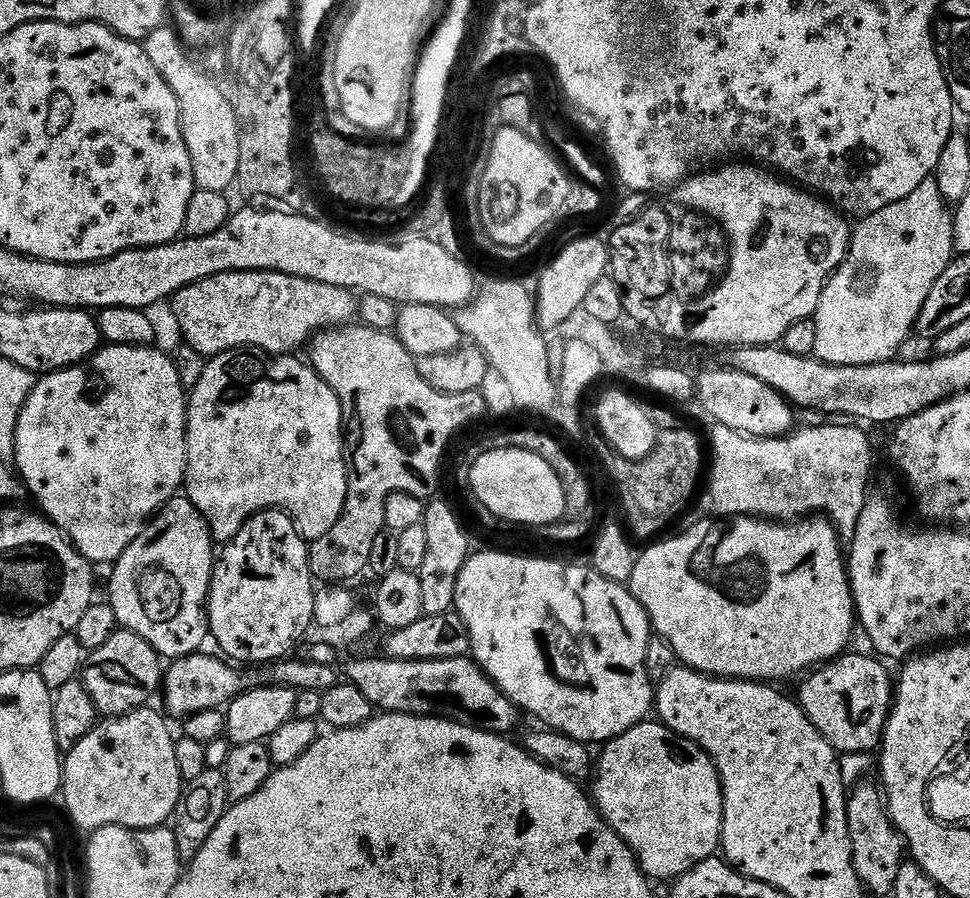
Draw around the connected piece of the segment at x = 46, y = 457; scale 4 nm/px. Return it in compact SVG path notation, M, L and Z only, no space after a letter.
M110 344L101 347L85 363L74 368L58 370L41 375L37 379L30 398L26 398L26 406L22 406L22 414L18 418L16 431L16 455L14 467L25 489L40 505L39 511L47 516L65 537L73 548L93 565L111 565L138 538L144 525L181 491L184 475L186 474L186 458L188 457L188 396L186 384L180 381L180 372L176 364L164 352L159 352L156 346L118 346Z

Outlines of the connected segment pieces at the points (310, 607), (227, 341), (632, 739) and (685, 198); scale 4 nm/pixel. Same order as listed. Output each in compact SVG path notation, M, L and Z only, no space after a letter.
M283 510L256 513L242 526L233 540L223 545L212 569L208 591L208 631L229 661L248 666L267 666L285 659L288 652L313 627L314 602L317 589L308 561L309 545L298 534L296 523Z
M223 272L205 280L194 282L171 297L172 312L184 340L203 358L211 358L223 352L259 350L269 356L286 356L299 353L299 348L309 343L317 332L325 328L347 325L357 315L358 300L347 288L326 286L326 282L314 282L281 272Z
M659 722L635 724L601 747L594 764L590 795L604 820L628 843L649 881L675 882L703 860L713 859L721 851L720 835L724 821L724 795L720 775L711 756L692 740L679 736Z
M732 162L727 166L717 167L715 170L701 172L704 172L701 176L696 176L697 174L689 175L681 180L675 188L665 191L655 198L640 194L640 206L642 208L656 208L668 220L668 234L666 234L666 242L664 242L664 248L662 248L664 258L666 258L668 286L658 296L644 296L644 294L638 294L638 292L625 292L632 288L632 284L620 287L624 291L624 315L629 321L632 319L634 323L641 324L642 327L658 336L666 336L670 340L685 340L688 344L720 344L719 346L729 348L762 346L763 344L779 345L784 339L786 330L790 330L790 326L794 326L794 322L811 320L815 317L818 302L822 298L824 283L849 255L850 224L849 228L847 224L849 221L831 203L825 202L819 195L808 190L801 190L799 187L785 182L779 175L773 174L763 167L753 166L748 162Z

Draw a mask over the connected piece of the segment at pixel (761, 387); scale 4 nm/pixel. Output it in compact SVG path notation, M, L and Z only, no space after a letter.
M716 366L713 372L699 373L696 382L698 404L701 404L713 417L715 423L730 426L730 430L744 436L759 436L762 439L785 437L793 431L793 405L778 394L766 382L750 378L750 374L735 372L732 368Z

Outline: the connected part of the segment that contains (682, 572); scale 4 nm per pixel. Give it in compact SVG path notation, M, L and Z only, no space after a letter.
M820 514L807 518L797 518L791 522L777 522L771 518L758 516L729 516L711 518L693 526L689 532L680 532L669 540L657 539L645 552L636 557L634 574L630 581L630 591L634 599L646 610L648 621L652 623L655 635L664 639L676 655L677 661L685 668L704 672L707 676L721 676L724 680L755 680L757 682L780 682L791 676L799 677L817 666L823 666L845 655L852 631L857 631L856 603L852 601L852 587L848 581L846 552L842 547L840 533L831 520Z

